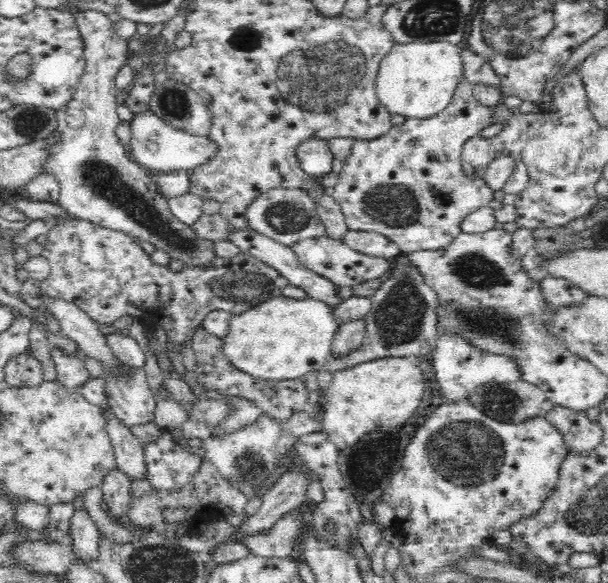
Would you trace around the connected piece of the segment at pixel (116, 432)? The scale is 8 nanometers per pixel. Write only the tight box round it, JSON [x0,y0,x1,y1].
[106,410,148,481]

